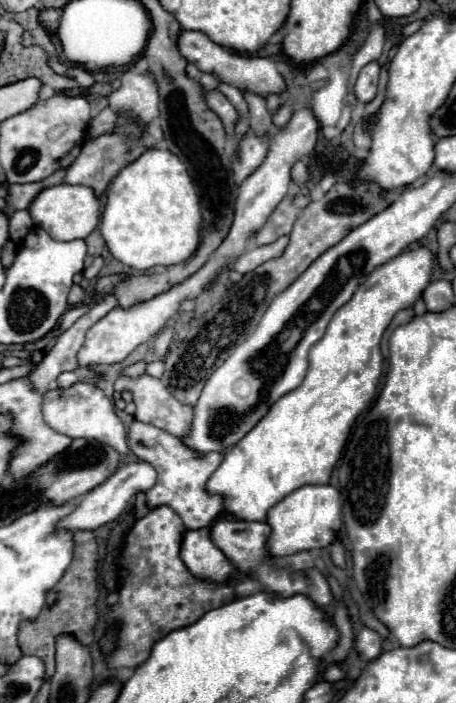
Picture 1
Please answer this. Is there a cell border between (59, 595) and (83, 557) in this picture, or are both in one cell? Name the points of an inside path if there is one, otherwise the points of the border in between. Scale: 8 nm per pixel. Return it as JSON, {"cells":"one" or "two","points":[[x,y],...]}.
{"cells":"one","points":[[69,576]]}

